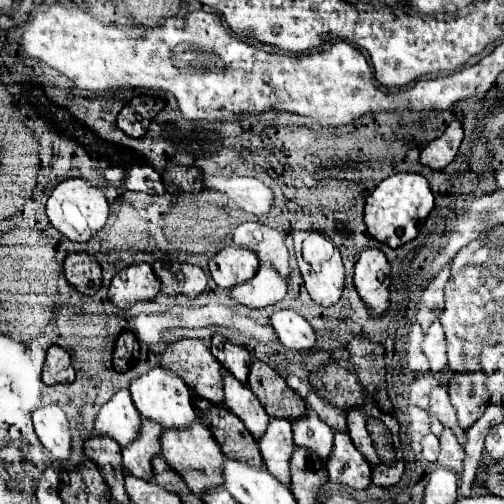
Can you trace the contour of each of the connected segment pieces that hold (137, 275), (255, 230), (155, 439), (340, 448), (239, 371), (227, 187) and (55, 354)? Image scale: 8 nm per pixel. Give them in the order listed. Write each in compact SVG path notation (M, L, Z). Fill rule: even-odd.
M135 263L127 267L125 279L119 279L119 275L113 277L109 285L109 299L115 307L121 311L133 305L135 301L149 301L153 299L161 289L161 281L153 273L153 267L149 263Z
M247 221L233 231L233 243L251 249L261 263L271 263L281 275L289 275L289 253L277 229Z
M141 417L141 431L139 435L121 449L123 453L123 465L131 475L137 475L139 479L153 479L151 471L151 457L159 453L159 435L163 427L147 417Z
M335 431L333 451L327 459L329 481L343 483L353 489L365 489L371 483L371 467L367 459L355 449L347 433Z
M219 333L213 335L209 347L211 347L211 353L215 355L215 359L219 359L219 363L227 371L231 371L241 383L247 383L247 371L251 367L251 353L247 347L237 345Z
M203 173L203 185L207 189L225 193L233 199L243 211L261 217L273 205L273 193L255 177L221 177Z
M51 345L47 349L47 357L45 357L45 367L43 367L43 381L47 385L55 385L55 383L71 383L71 379L75 377L73 365L71 365L71 355L67 349L59 347L59 345Z

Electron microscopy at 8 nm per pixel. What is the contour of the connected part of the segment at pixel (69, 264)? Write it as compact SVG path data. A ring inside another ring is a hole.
M85 251L69 253L65 257L63 271L67 281L85 295L93 295L101 287L101 265L93 255Z

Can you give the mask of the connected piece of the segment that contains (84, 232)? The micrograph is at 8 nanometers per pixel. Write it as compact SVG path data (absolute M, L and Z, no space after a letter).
M67 179L59 183L47 201L47 217L53 223L53 227L57 227L65 237L77 243L87 241L93 233L97 233L105 225L107 211L109 205L103 191L99 187L85 183L83 179Z

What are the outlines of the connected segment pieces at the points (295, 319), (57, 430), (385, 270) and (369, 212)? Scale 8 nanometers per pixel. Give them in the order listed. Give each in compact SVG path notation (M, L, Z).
M291 309L275 311L269 317L269 323L275 329L279 341L287 349L305 351L305 349L311 349L313 343L315 343L315 331L313 331L313 327L303 317L299 317L299 313L295 313Z
M45 405L33 411L33 425L39 441L57 457L69 459L71 433L69 423L59 405Z
M367 247L359 253L353 281L363 301L375 315L381 315L389 305L389 263L381 249Z
M395 173L383 179L367 197L365 203L367 231L371 233L371 237L393 249L401 247L403 243L417 237L431 209L433 209L433 193L429 189L427 179L419 173Z

